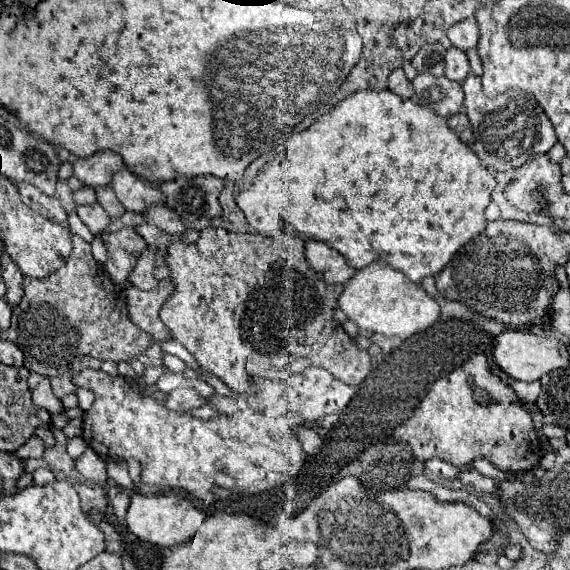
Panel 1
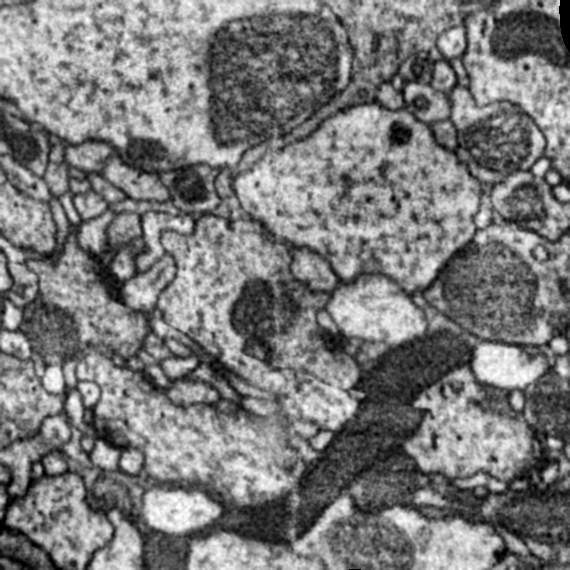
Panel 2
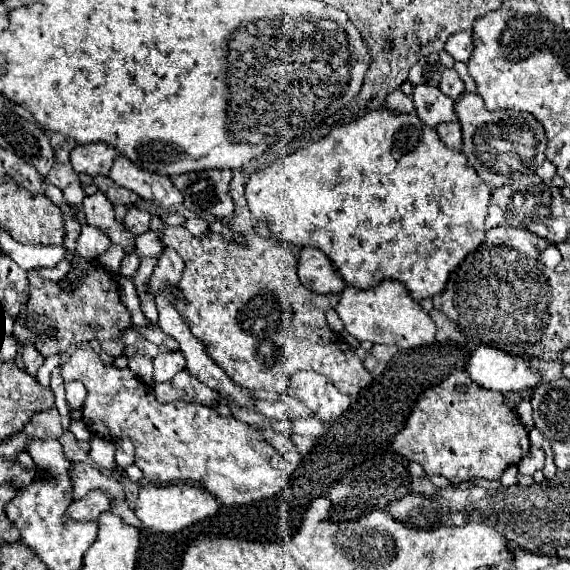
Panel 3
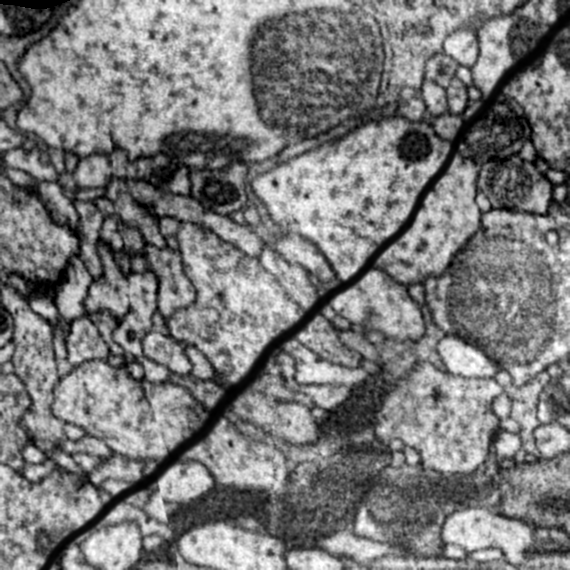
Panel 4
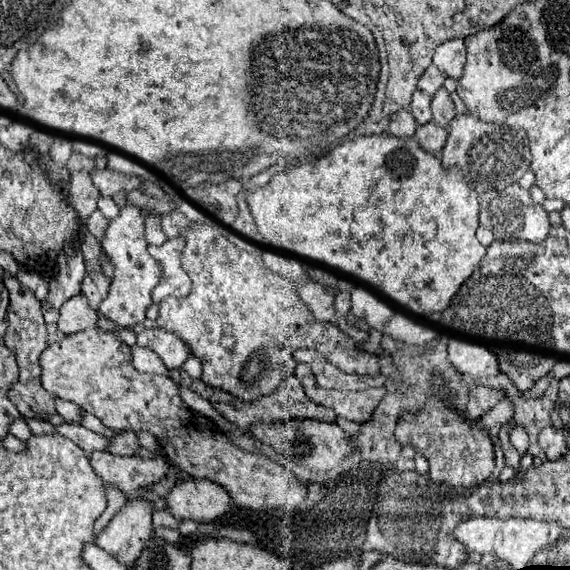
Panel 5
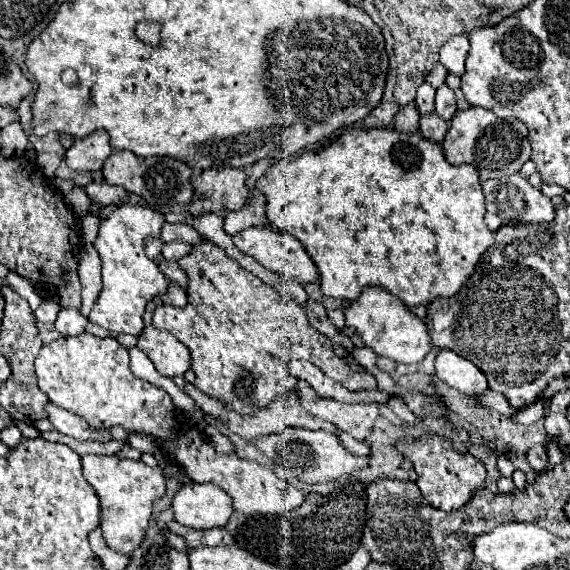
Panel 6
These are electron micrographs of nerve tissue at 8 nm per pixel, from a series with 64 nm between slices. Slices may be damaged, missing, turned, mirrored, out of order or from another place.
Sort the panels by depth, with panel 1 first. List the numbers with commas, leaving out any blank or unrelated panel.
1, 2, 3, 4, 5, 6

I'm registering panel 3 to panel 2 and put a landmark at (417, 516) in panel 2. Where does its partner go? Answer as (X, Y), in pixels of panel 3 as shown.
(408, 514)

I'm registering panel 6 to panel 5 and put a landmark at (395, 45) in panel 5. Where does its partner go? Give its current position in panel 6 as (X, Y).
(398, 38)

